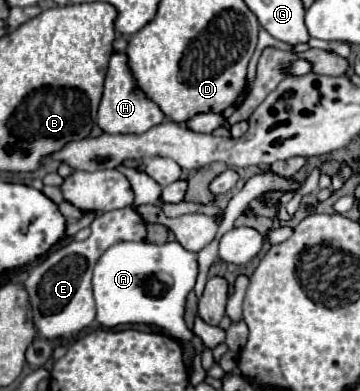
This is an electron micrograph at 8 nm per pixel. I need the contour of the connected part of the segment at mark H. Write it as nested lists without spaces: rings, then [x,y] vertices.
[[[113,54],[109,60],[109,70],[105,78],[105,90],[99,104],[97,124],[107,134],[143,134],[145,130],[161,124],[165,114],[159,110],[155,102],[151,102],[141,90],[137,90],[135,80],[127,66],[125,54]]]

